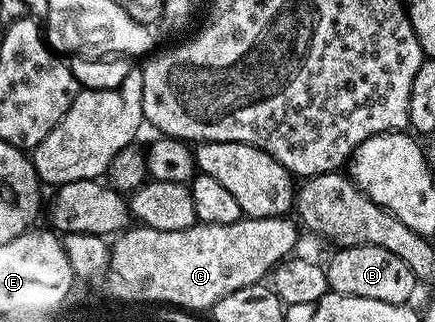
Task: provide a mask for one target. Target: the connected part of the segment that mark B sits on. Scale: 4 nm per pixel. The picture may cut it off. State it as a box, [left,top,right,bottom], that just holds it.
[326,244,417,304]

